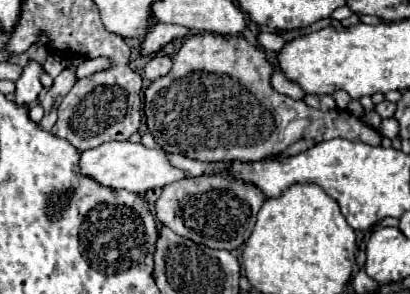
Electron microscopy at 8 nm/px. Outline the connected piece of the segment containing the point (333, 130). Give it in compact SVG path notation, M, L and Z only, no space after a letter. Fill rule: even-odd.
M197 34L189 36L181 50L173 56L173 68L167 76L151 82L151 86L145 92L145 118L147 126L153 134L157 144L171 154L183 154L187 158L195 160L241 160L241 162L257 162L271 156L277 156L283 152L293 138L307 138L313 142L323 142L331 138L351 138L359 140L371 146L381 144L381 134L375 128L369 128L363 120L355 118L349 110L327 110L319 112L311 106L307 106L303 100L293 100L285 94L279 94L271 86L271 74L273 64L265 56L265 52L259 46L249 44L243 36L219 36L219 34ZM277 106L295 108L299 112L299 118L305 118L307 124L303 126L303 134L293 134L293 138L279 138L279 132L275 128L277 124Z

